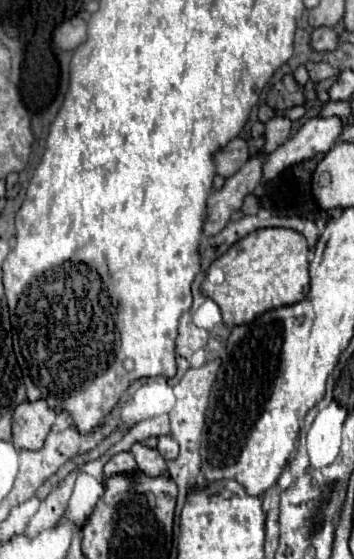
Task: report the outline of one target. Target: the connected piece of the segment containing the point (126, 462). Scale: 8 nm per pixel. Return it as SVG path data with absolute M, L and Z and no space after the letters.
M120 452L104 464L104 476L114 476L122 472L128 472L128 474L136 472L136 460L132 458L130 452Z

